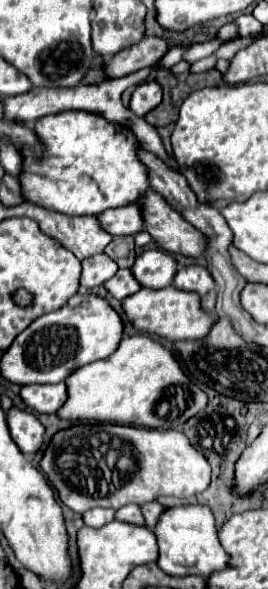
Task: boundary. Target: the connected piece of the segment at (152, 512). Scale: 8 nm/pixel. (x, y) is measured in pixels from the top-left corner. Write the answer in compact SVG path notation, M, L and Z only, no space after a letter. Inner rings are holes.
M149 502L149 504L143 504L141 506L141 512L143 512L143 516L145 516L145 524L149 526L149 530L157 524L157 518L159 518L159 514L163 512L165 508L161 506L161 504L157 504L157 502Z

